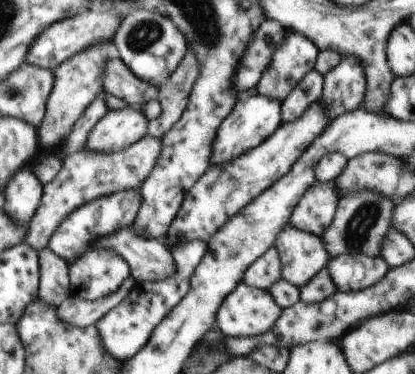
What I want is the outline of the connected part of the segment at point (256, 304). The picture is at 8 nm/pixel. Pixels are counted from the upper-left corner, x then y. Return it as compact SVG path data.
M243 281L228 293L216 313L216 327L226 337L255 337L273 329L282 309L268 290L249 287Z

